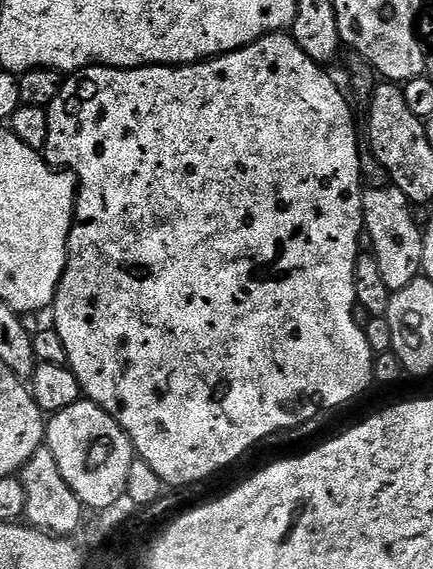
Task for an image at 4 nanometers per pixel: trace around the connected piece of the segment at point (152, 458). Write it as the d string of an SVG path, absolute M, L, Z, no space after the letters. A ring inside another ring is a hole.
M272 34L262 36L260 40L253 42L247 48L230 52L224 56L216 56L198 64L144 66L142 68L101 68L98 66L83 68L79 72L70 73L64 79L57 98L53 98L53 102L46 108L49 118L49 138L41 150L41 155L52 168L74 172L77 181L75 220L71 224L71 233L67 239L67 265L55 295L53 327L57 330L57 334L61 334L61 342L65 342L66 365L77 378L83 396L97 406L101 406L101 410L105 410L119 423L121 430L125 430L125 434L131 439L136 457L149 462L149 466L153 466L157 478L161 478L164 485L171 487L172 484L175 488L183 488L186 484L199 484L202 480L217 475L222 468L229 467L234 460L241 459L254 444L259 444L262 440L267 440L270 436L285 431L286 428L299 428L302 424L309 423L318 414L319 408L339 408L342 404L357 399L367 387L373 384L376 353L372 352L369 346L364 325L355 321L357 305L353 282L355 263L361 255L359 236L361 240L365 232L363 227L365 188L359 161L361 136L355 133L355 116L351 113L350 106L347 105L348 97L345 92L345 97L343 97L342 90L335 85L334 78L327 71L324 65L309 58L309 54L305 54L305 50L297 46L297 42L290 34Z

